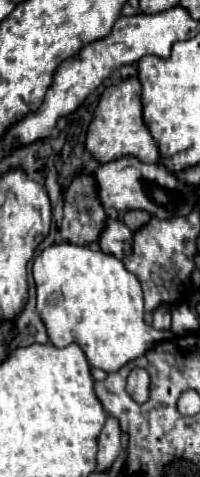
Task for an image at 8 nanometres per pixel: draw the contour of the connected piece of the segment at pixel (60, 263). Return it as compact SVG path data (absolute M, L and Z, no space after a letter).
M54 244L46 248L32 266L32 274L36 280L38 290L38 312L42 316L42 322L48 330L48 338L56 348L64 348L68 344L78 344L90 366L100 368L104 372L116 372L126 362L142 356L148 352L156 342L162 342L170 338L170 332L156 330L144 322L144 300L142 300L142 288L134 274L130 274L122 260L108 256L104 252L94 252L88 246L74 246L74 244Z

